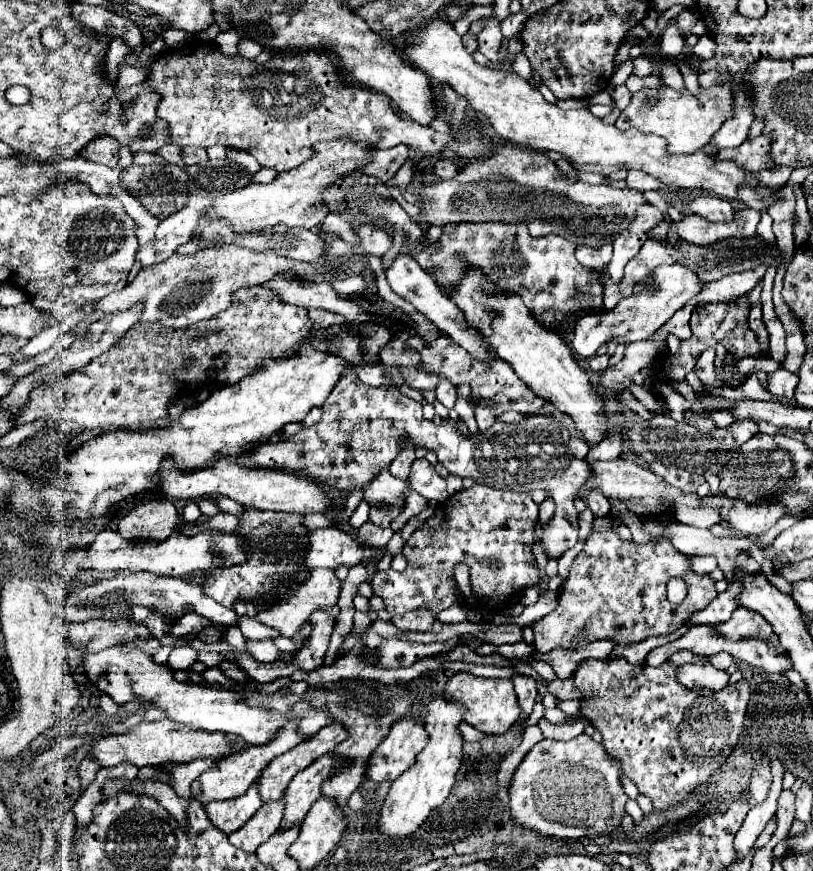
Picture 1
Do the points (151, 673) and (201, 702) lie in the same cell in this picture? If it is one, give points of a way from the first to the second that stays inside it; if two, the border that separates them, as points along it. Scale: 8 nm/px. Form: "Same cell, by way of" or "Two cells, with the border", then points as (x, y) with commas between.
Same cell, by way of (177, 698)

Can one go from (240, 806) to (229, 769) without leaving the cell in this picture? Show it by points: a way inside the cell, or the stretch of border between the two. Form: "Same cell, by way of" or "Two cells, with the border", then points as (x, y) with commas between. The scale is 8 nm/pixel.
Two cells, with the border (204, 806), (208, 805), (211, 801), (224, 801), (227, 799), (234, 799), (235, 797), (240, 797), (256, 780), (259, 779)

